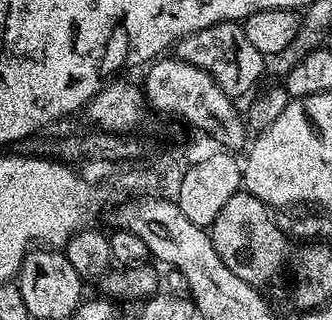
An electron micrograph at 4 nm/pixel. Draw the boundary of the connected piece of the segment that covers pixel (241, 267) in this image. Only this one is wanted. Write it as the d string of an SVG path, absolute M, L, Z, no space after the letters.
M246 190L236 192L223 204L222 211L212 222L209 231L215 252L219 253L223 264L239 279L258 288L276 274L291 252L290 237L279 228L272 209Z

